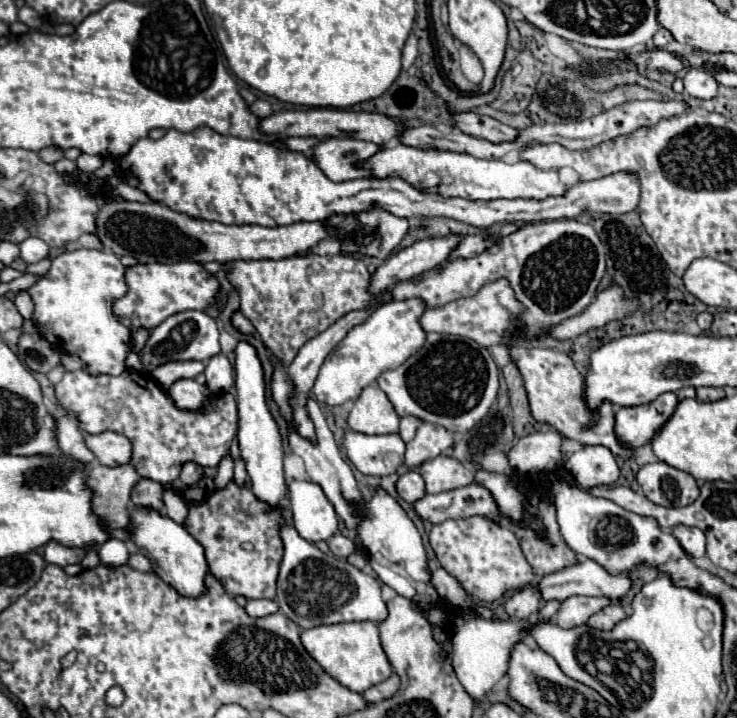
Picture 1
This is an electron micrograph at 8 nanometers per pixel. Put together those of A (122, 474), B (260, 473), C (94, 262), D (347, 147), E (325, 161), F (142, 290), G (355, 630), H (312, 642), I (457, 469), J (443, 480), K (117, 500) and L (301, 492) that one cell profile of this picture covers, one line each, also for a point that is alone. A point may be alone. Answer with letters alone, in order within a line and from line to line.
A K
B
C
D E
F
G H
I J
L

